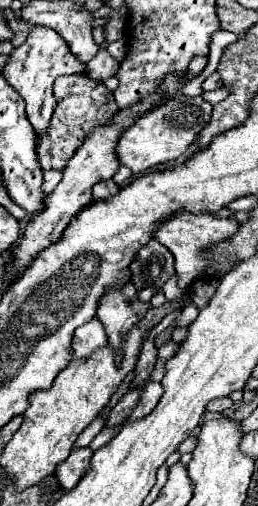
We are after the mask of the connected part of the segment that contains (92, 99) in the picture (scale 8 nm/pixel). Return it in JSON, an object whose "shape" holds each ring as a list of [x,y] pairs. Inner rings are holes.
{"shape":[[[70,74],[62,76],[62,82],[56,82],[56,100],[58,106],[52,114],[50,126],[46,132],[36,136],[36,152],[40,168],[46,170],[62,170],[74,152],[84,144],[84,140],[102,126],[112,124],[114,116],[120,112],[118,104],[114,104],[112,92],[98,80],[92,80],[88,74]]]}

